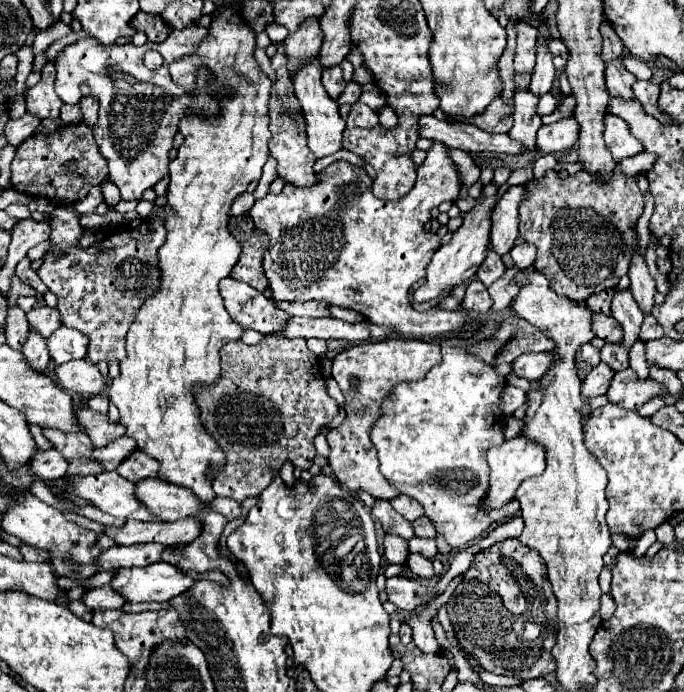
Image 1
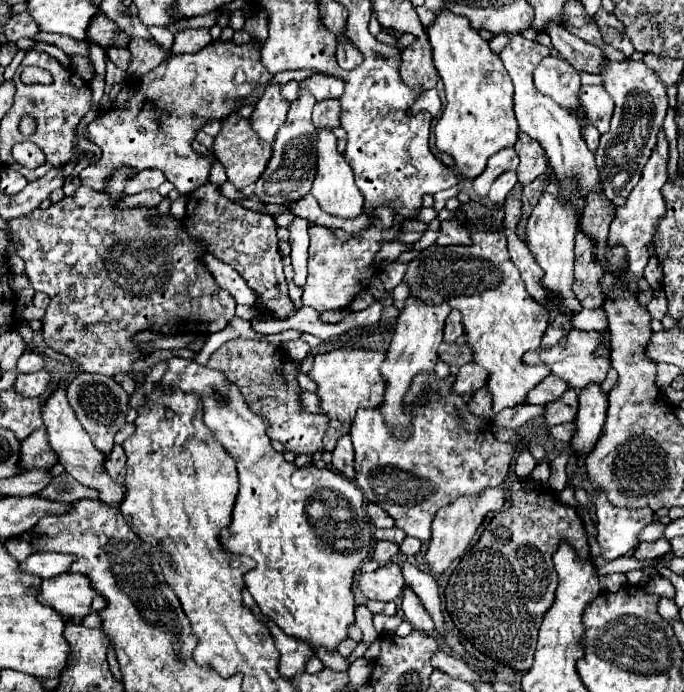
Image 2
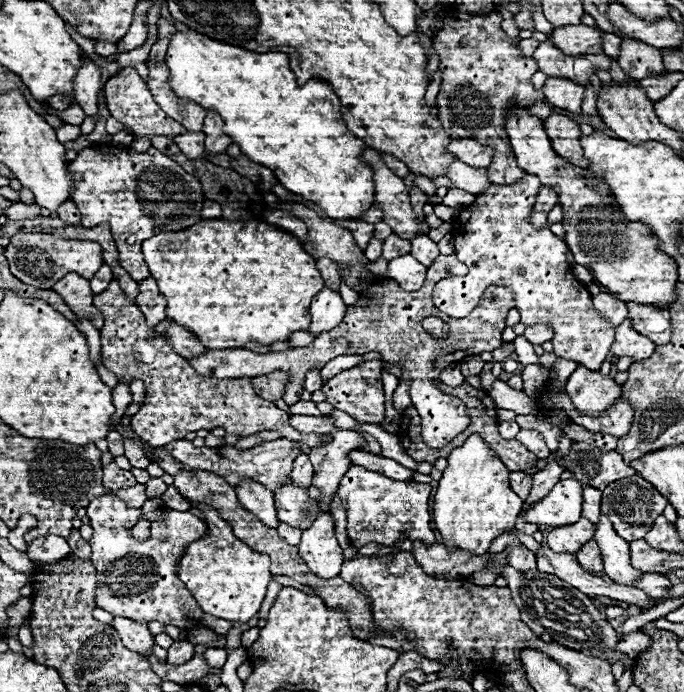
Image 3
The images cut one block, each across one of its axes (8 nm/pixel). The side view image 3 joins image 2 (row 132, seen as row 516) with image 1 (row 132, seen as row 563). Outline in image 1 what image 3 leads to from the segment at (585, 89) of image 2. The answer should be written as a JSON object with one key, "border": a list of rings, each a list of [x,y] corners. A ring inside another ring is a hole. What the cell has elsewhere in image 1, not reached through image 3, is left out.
{"border":[[[614,114],[604,116],[604,142],[616,162],[642,152],[642,144],[630,134],[628,124]]]}

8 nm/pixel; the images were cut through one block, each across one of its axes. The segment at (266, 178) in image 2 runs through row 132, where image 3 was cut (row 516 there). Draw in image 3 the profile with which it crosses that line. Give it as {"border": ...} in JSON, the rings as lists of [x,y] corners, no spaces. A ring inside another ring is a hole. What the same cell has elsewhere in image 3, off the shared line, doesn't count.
{"border":[[[286,478],[278,492],[274,492],[274,506],[278,520],[298,530],[306,530],[320,514],[318,502],[308,496],[308,488],[296,486],[290,478]]]}

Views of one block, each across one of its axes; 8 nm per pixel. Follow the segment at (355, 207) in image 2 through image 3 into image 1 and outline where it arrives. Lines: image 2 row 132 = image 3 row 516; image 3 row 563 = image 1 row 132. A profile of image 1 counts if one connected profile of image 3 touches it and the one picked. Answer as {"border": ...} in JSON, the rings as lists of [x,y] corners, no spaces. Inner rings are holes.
{"border":[[[312,60],[306,68],[296,72],[294,76],[294,94],[302,106],[302,114],[306,120],[306,134],[308,134],[308,148],[316,158],[324,158],[328,154],[334,154],[342,148],[342,132],[346,128],[346,122],[338,114],[338,104],[324,92],[324,86],[320,82],[322,70],[318,68],[316,60]]]}

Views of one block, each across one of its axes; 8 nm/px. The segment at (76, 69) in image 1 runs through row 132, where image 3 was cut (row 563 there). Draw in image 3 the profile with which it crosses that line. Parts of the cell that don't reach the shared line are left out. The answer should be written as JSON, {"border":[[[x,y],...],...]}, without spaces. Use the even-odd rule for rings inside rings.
{"border":[[[100,496],[88,504],[88,518],[94,526],[94,536],[90,538],[92,544],[92,564],[98,570],[98,604],[102,608],[118,604],[118,616],[130,618],[140,624],[148,622],[162,622],[172,624],[184,630],[192,630],[194,626],[202,626],[202,614],[192,594],[180,584],[174,574],[174,566],[182,548],[186,550],[188,544],[202,538],[206,534],[206,526],[200,518],[190,512],[178,512],[170,508],[158,508],[154,512],[144,514],[140,508],[130,508],[118,496]],[[138,520],[148,520],[150,526],[150,540],[148,542],[134,542],[130,536],[130,528]]]}

